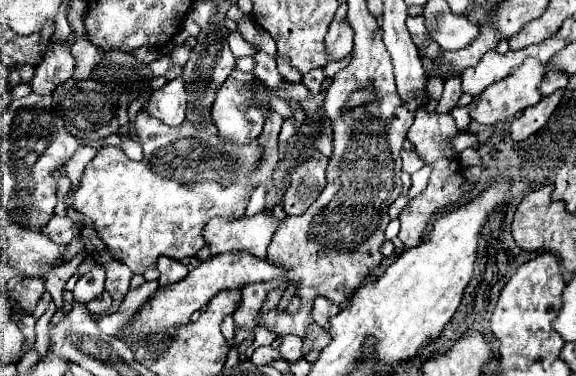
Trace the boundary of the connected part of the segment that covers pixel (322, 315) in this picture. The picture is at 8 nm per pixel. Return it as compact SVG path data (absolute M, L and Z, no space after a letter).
M319 296L319 298L315 298L315 304L313 304L313 310L311 310L311 316L313 316L315 324L319 324L321 328L327 328L329 318L335 316L337 312L339 312L339 306L337 306L337 304L333 304L331 300Z

